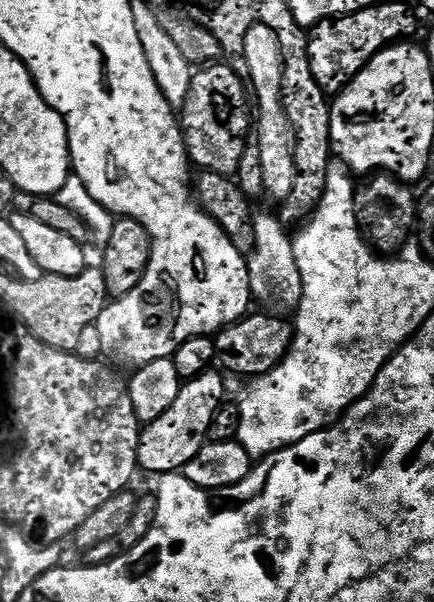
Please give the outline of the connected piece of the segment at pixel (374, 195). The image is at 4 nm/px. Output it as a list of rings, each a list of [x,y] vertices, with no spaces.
[[[373,173],[359,184],[354,193],[354,213],[358,229],[364,235],[368,246],[384,257],[391,257],[401,251],[413,238],[416,229],[418,195],[409,184],[395,175]]]

